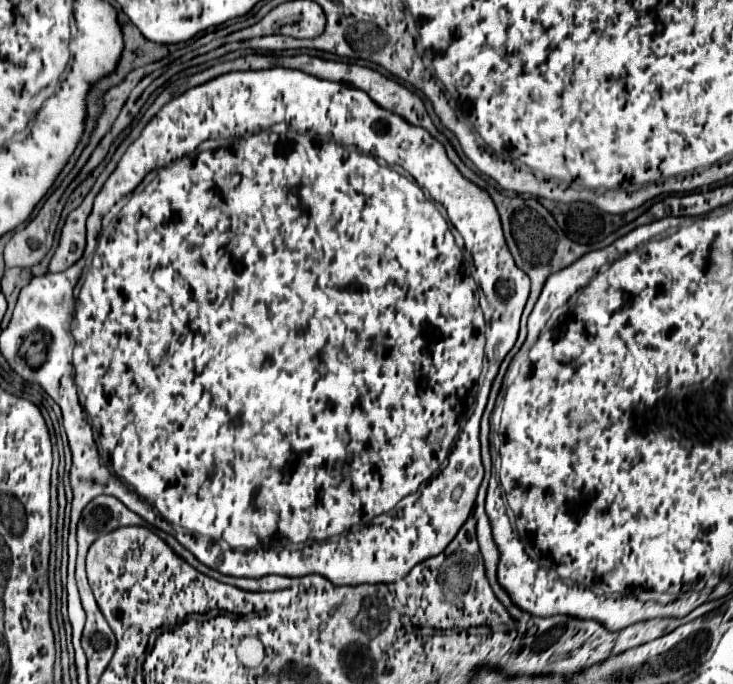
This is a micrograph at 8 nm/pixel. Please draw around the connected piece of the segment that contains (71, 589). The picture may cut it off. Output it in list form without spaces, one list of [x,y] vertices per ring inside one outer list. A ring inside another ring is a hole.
[[[68,549],[68,619],[72,625],[72,643],[78,649],[80,643],[80,635],[82,635],[82,627],[84,627],[84,609],[80,605],[80,597],[78,597],[78,589],[76,589],[76,581],[74,581],[74,563],[76,563],[76,549]]]

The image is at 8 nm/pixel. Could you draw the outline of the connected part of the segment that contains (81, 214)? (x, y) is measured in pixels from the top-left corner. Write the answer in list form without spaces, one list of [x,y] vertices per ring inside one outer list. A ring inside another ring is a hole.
[[[96,189],[84,199],[84,203],[74,209],[66,223],[64,223],[64,229],[62,229],[62,237],[60,237],[60,245],[50,261],[50,271],[64,271],[68,267],[72,267],[84,253],[84,247],[86,247],[86,219],[92,211],[92,203],[94,203],[94,195],[96,195]]]

